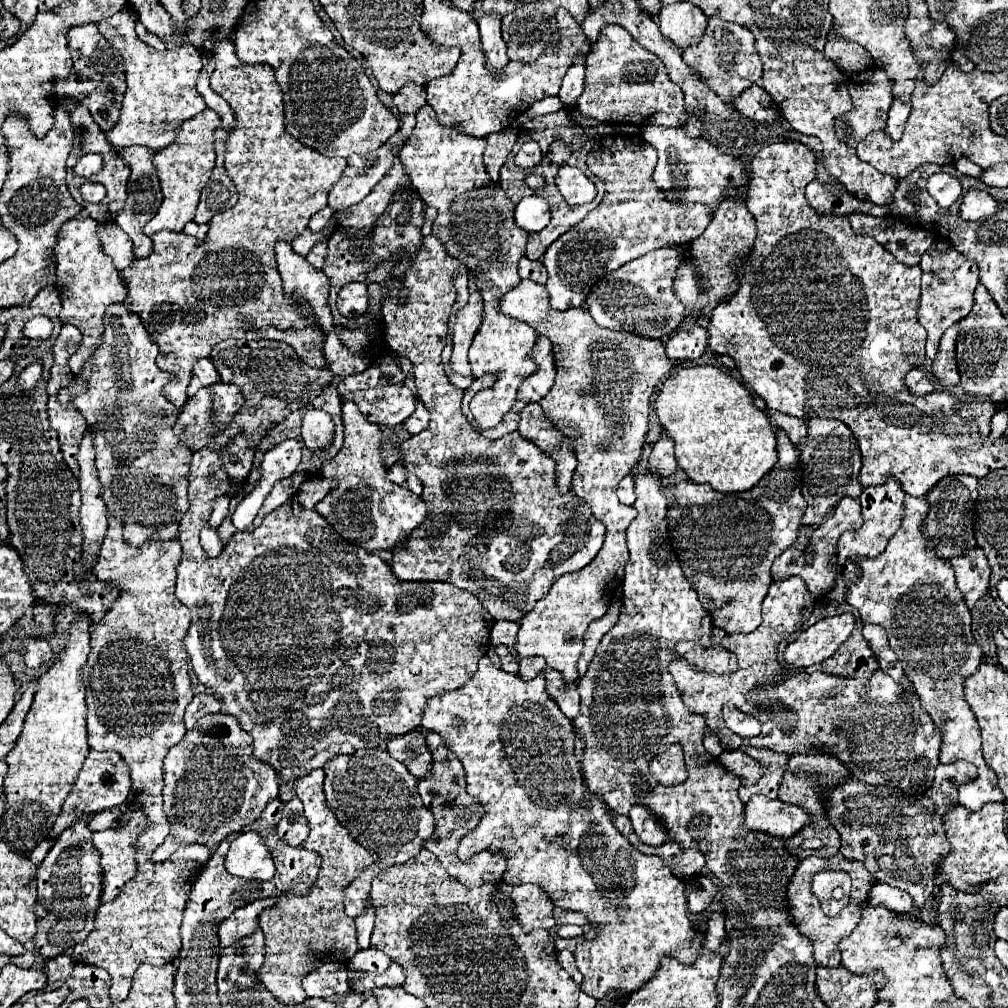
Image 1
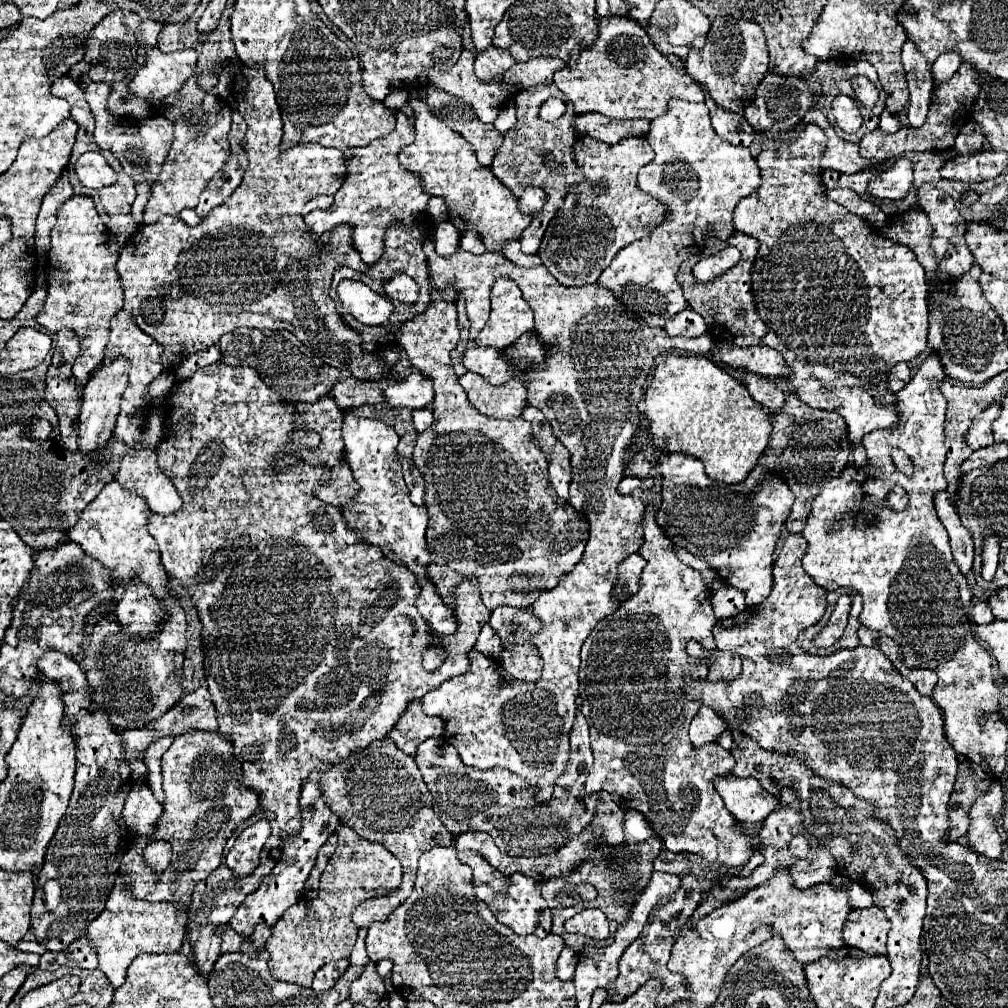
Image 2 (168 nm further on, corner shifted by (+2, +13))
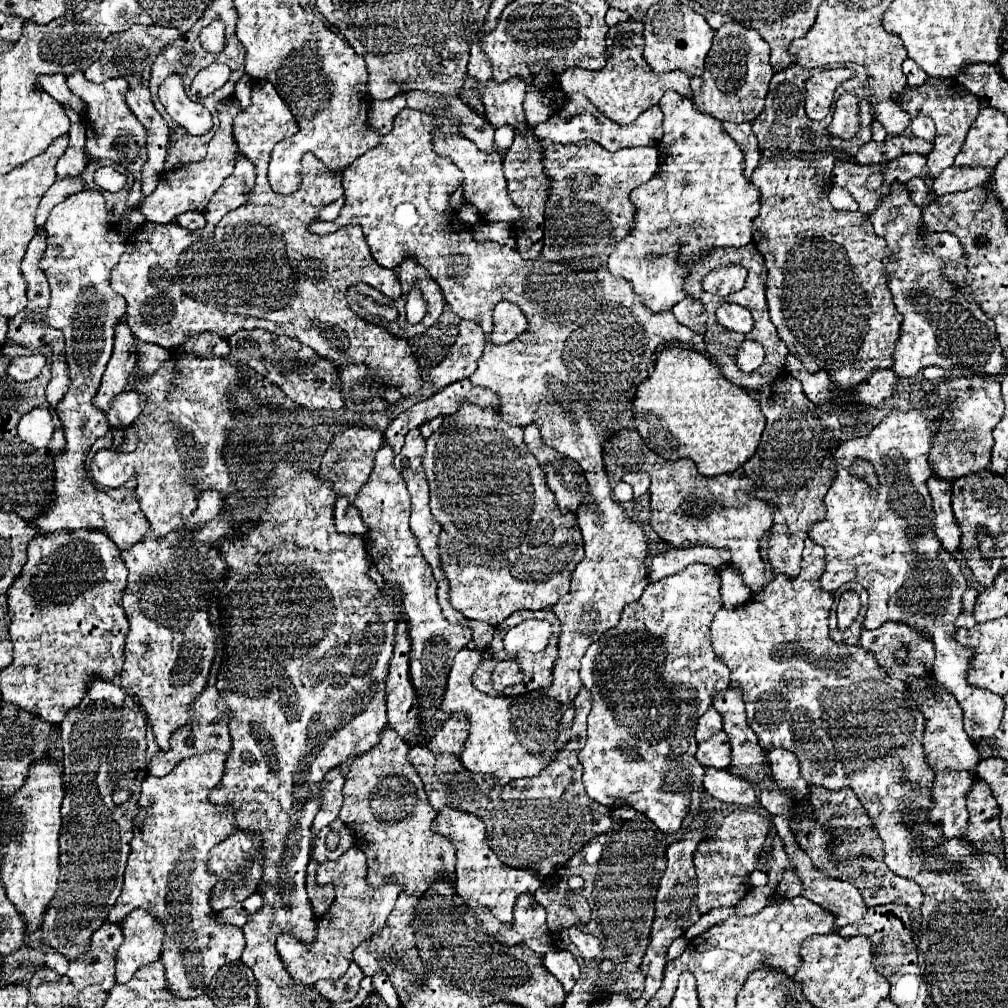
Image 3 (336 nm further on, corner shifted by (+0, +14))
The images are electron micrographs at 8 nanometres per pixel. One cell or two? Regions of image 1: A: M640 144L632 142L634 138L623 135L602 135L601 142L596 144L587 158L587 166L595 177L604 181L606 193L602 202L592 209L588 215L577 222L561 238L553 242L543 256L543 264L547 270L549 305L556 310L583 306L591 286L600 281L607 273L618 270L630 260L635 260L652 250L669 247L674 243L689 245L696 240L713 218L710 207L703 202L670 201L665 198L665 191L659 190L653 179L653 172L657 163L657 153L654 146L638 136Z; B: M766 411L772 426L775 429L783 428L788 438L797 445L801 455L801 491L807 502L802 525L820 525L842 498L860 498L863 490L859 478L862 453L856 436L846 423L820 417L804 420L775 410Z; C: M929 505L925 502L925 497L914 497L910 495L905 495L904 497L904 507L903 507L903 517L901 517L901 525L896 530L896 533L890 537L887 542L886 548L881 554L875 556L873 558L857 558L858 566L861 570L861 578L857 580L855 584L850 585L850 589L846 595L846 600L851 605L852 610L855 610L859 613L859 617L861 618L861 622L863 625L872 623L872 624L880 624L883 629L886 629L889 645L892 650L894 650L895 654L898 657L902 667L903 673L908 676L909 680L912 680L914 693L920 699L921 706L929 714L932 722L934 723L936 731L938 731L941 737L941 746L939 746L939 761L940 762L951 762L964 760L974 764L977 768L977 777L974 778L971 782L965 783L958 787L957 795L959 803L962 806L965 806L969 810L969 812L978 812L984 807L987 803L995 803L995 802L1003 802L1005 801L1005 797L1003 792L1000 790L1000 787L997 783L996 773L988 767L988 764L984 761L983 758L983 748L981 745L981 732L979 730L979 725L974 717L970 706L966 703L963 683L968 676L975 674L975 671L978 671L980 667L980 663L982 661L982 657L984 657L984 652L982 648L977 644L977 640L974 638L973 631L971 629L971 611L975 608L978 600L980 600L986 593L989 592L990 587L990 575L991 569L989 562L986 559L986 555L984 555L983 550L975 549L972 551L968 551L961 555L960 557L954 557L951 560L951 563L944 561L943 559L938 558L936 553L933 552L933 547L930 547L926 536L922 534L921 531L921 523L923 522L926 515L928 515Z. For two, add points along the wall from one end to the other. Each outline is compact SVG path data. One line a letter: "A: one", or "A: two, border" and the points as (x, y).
A: one
B: two, border (805, 420), (808, 431), (805, 443), (797, 445)
C: two, border (951, 563), (955, 586), (965, 605), (971, 610)

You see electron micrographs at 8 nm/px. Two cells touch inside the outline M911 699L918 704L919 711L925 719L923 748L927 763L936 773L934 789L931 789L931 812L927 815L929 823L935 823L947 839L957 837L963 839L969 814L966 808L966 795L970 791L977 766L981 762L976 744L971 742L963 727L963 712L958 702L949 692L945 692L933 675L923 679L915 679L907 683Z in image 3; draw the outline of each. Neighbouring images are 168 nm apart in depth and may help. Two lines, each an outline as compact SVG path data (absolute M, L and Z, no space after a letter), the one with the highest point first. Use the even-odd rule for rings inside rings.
M933 675L923 679L915 679L907 683L911 699L918 704L919 711L925 719L925 732L923 748L926 752L927 763L930 764L934 773L946 770L956 770L977 773L977 766L981 762L976 744L971 742L963 727L963 712L958 702L949 692L945 692Z
M946 770L936 773L934 789L931 789L931 812L929 823L935 823L947 839L963 839L969 814L966 795L973 784L975 773Z

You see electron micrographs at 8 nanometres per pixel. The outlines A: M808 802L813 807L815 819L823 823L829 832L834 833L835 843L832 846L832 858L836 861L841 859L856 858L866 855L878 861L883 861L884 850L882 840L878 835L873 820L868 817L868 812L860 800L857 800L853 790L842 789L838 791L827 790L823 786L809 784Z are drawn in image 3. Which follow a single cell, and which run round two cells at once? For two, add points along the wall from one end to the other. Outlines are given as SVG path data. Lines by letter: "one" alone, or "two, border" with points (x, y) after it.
A: one

